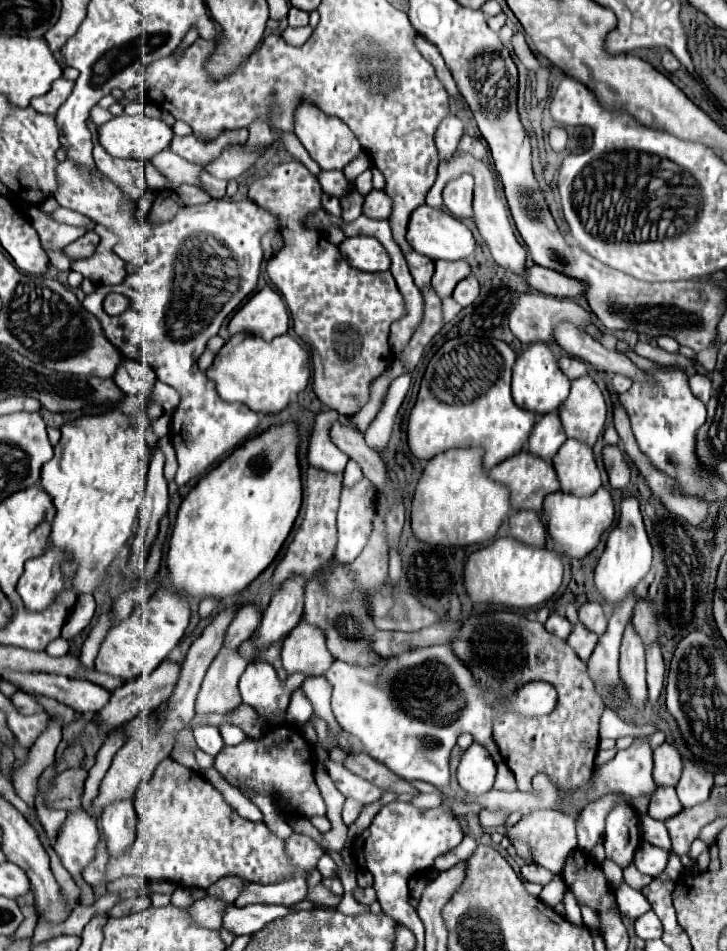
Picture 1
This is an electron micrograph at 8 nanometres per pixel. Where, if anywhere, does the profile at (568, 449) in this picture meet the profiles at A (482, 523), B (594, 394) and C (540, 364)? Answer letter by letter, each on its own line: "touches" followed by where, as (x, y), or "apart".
A: apart
B: touches (580, 441)
C: apart

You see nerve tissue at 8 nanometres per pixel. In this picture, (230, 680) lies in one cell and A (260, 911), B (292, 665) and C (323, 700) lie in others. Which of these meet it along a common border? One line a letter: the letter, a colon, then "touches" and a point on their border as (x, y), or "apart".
A: apart
B: apart
C: apart

